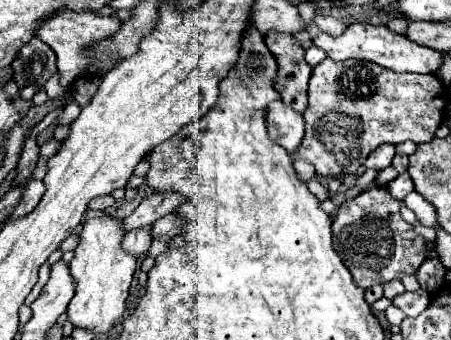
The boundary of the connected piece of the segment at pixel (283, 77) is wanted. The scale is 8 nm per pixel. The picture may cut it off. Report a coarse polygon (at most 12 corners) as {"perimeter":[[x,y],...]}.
{"perimeter":[[292,36],[264,42],[278,60],[282,102],[304,112],[312,68]]}

